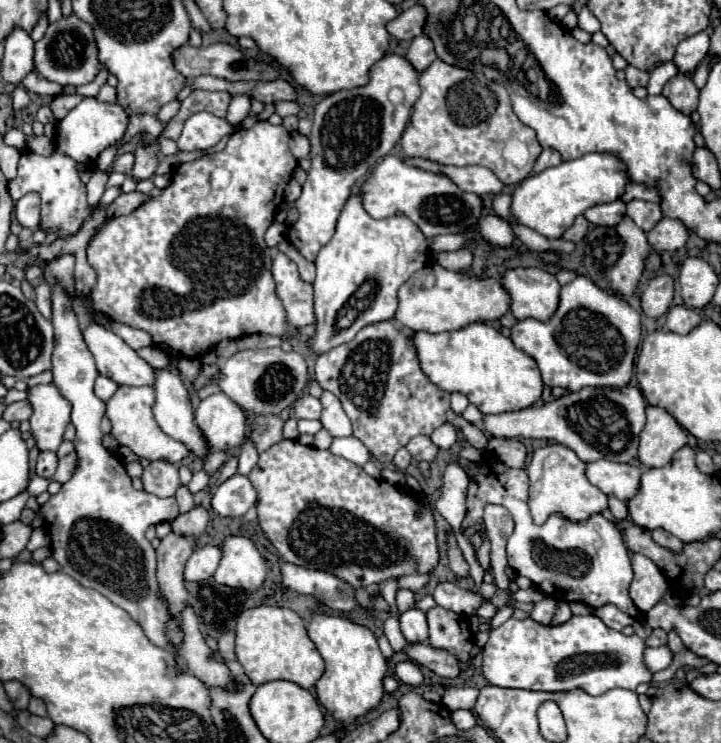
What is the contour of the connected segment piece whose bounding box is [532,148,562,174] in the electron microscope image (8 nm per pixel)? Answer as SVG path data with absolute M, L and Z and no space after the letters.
M546 148L546 150L542 150L542 154L538 156L538 160L536 160L536 164L534 164L534 174L540 174L542 170L546 170L546 168L552 168L552 166L558 166L562 162L562 158L560 158L560 154L556 152L556 150L552 150L552 148Z

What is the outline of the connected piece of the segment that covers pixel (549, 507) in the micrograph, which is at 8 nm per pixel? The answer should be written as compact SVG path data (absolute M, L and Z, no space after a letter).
M548 444L534 450L526 474L530 478L528 506L534 524L544 524L552 514L560 514L570 522L586 522L590 516L602 514L608 508L608 496L586 480L586 462L578 460L576 452L562 444Z

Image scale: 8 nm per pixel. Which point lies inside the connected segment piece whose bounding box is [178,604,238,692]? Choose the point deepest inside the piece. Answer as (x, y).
(199, 658)

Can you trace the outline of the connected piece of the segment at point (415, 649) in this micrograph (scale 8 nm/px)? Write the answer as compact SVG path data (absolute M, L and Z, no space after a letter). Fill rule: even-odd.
M406 644L402 648L402 652L418 666L424 666L428 670L432 670L438 676L446 676L446 678L456 678L460 676L458 670L458 660L456 656L452 656L446 650L438 650L426 644Z

